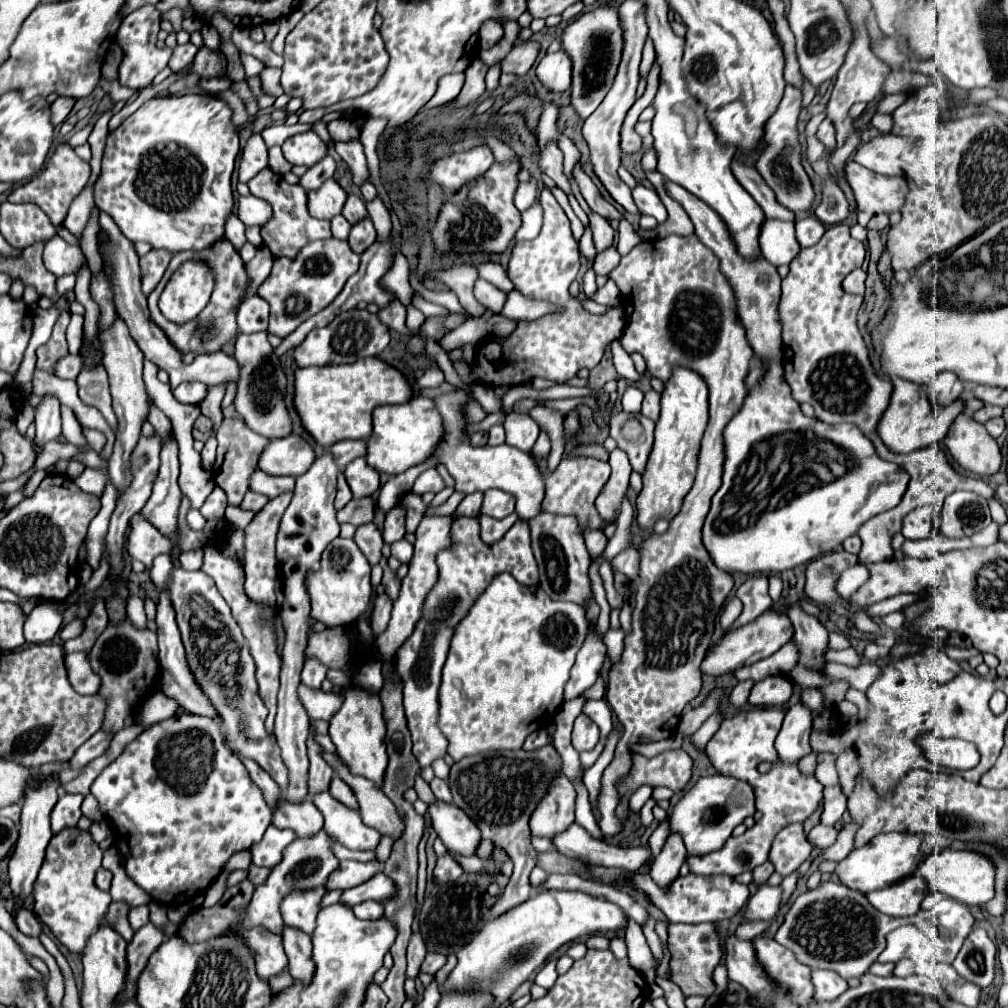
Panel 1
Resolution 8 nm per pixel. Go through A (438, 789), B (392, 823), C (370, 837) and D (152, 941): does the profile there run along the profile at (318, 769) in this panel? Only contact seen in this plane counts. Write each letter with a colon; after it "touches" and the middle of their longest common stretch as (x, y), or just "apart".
A: apart
B: touches (326, 761)
C: touches (319, 793)
D: apart

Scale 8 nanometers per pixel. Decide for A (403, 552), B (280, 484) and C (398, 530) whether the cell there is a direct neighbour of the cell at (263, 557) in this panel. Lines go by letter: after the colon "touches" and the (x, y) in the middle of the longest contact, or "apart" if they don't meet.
A: apart
B: touches (281, 493)
C: apart

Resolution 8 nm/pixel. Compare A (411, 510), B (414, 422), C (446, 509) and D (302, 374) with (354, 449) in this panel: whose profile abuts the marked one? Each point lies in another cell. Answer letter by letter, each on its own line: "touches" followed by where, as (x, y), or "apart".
A: apart
B: touches (365, 449)
C: apart
D: touches (347, 439)

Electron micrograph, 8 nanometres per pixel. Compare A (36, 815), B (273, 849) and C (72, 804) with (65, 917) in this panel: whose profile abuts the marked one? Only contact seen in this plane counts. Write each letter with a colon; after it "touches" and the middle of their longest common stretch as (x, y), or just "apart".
A: touches (41, 864)
B: apart
C: touches (65, 828)

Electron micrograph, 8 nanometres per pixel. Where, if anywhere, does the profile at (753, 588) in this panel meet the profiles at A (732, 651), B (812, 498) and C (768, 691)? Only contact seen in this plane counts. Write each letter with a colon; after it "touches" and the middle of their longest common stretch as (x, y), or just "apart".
A: touches (750, 621)
B: touches (759, 573)
C: apart

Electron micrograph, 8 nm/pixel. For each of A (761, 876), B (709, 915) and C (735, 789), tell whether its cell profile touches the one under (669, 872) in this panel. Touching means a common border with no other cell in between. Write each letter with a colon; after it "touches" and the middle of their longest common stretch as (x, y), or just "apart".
A: apart
B: touches (658, 884)
C: touches (682, 841)

